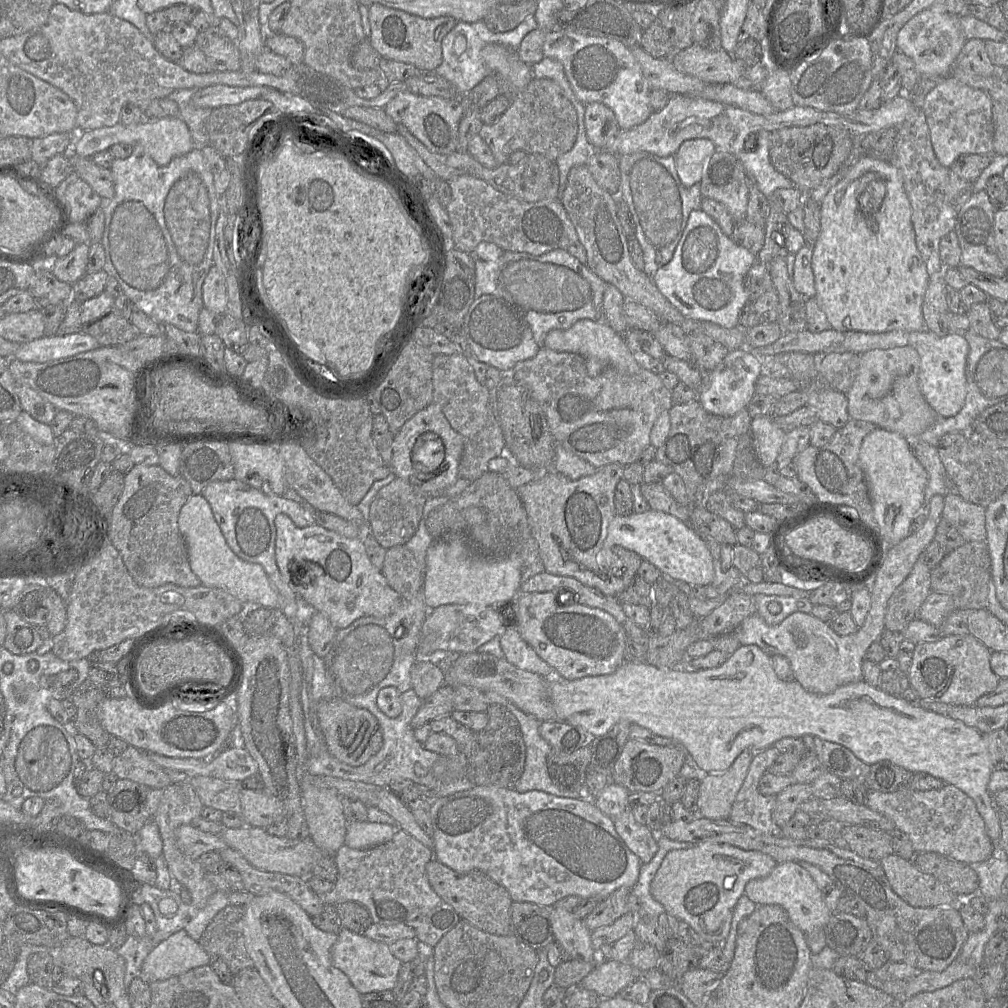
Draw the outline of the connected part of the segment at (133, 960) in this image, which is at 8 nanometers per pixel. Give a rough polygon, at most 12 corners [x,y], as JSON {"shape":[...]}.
{"shape":[[128,935],[117,953],[128,989],[153,948],[151,937]]}

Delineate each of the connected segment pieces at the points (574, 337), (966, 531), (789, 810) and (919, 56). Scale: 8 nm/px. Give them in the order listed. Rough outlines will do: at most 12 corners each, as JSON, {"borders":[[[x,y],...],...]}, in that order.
{"borders":[[[581,319],[551,330],[543,346],[587,360],[591,377],[605,368],[642,369],[623,335],[605,321]],[[956,491],[942,517],[966,542],[986,542],[985,507]],[[793,783],[776,796],[774,823],[783,827],[812,798],[810,784]],[[925,9],[897,50],[923,78],[950,75],[967,39],[957,16]]]}

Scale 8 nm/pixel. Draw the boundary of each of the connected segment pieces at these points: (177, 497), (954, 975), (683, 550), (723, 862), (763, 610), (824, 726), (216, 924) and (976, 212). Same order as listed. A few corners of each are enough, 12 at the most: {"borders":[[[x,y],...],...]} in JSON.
{"borders":[[[134,465],[107,539],[139,586],[201,585],[181,475]],[[956,958],[936,972],[888,960],[866,982],[903,1003],[978,967]],[[648,509],[615,515],[596,556],[623,574],[614,545],[674,579],[709,586],[707,542],[687,522]],[[700,842],[669,851],[650,892],[722,945],[746,884],[776,865]],[[756,594],[756,612],[771,626],[811,613],[808,597]],[[741,645],[686,672],[550,678],[559,721],[679,742],[701,773],[809,734],[956,786],[998,852],[983,734]],[[226,906],[198,941],[233,975],[254,967],[245,907]],[[973,192],[953,231],[960,265],[1002,278],[995,246],[995,207]]]}

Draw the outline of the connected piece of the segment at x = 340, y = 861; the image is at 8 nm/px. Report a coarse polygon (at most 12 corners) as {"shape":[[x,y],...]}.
{"shape":[[401,829],[333,856],[324,905],[359,903],[434,947],[461,920],[429,884],[433,858]]}

